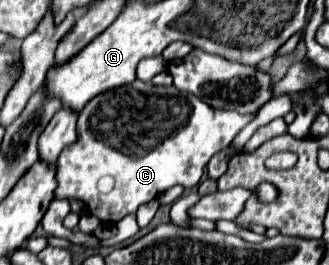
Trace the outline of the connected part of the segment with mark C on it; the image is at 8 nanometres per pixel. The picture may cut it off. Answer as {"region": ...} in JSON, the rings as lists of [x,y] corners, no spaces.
{"region":[[[136,79],[128,85],[106,91],[104,95],[98,95],[86,103],[86,107],[80,111],[76,127],[78,139],[70,145],[70,149],[64,147],[56,161],[56,197],[82,199],[88,213],[98,217],[102,225],[114,225],[174,185],[192,189],[200,181],[210,157],[228,147],[252,117],[254,115],[240,115],[236,111],[208,107],[196,95],[182,93],[174,85],[156,87]]]}

